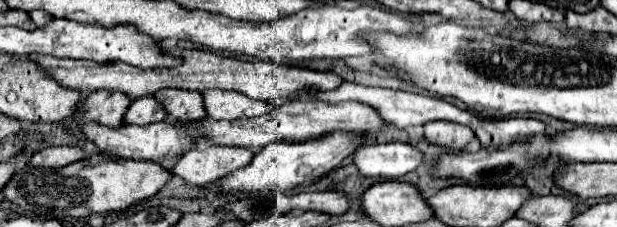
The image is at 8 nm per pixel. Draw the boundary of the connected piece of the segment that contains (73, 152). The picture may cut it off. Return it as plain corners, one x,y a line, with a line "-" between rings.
47,146
47,148
37,150
31,156
29,164
45,166
45,168
61,168
83,158
85,158
85,152
79,146

